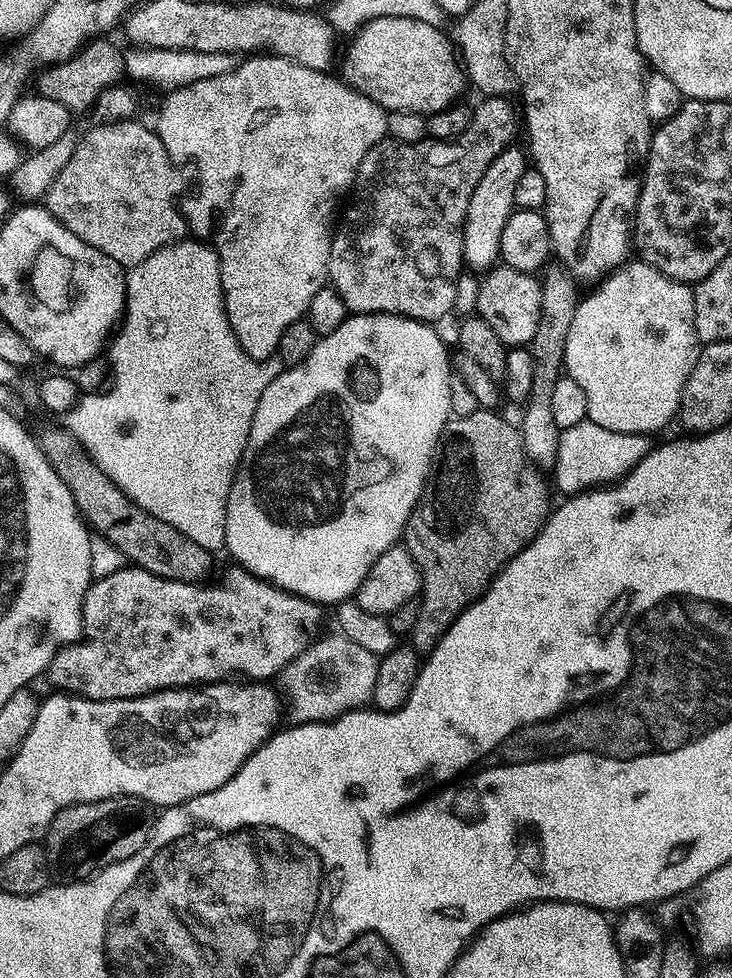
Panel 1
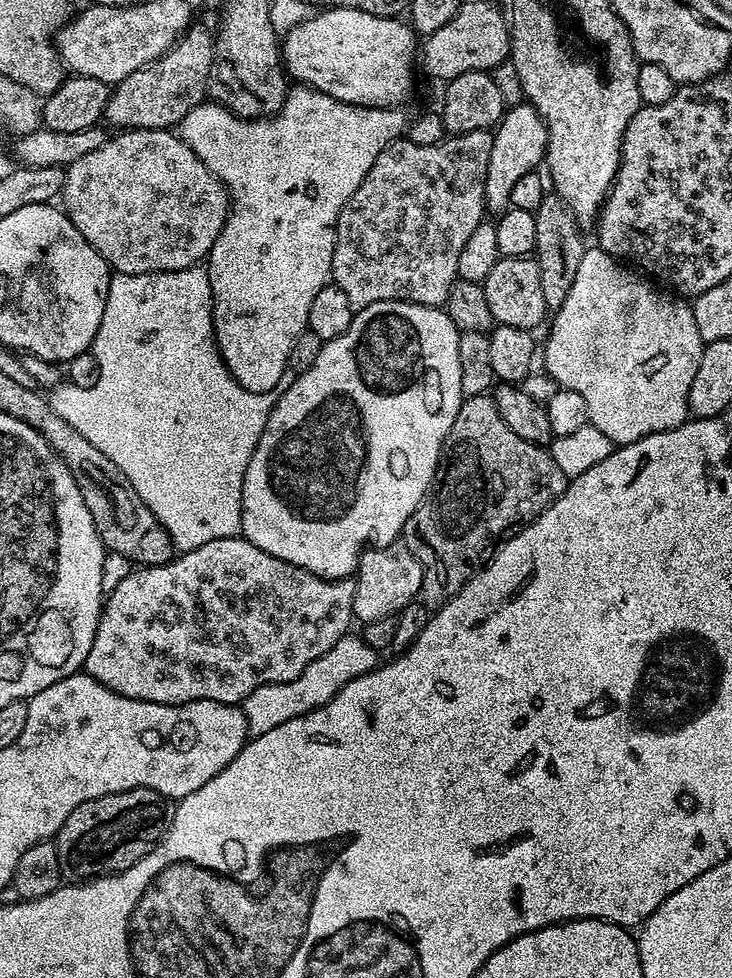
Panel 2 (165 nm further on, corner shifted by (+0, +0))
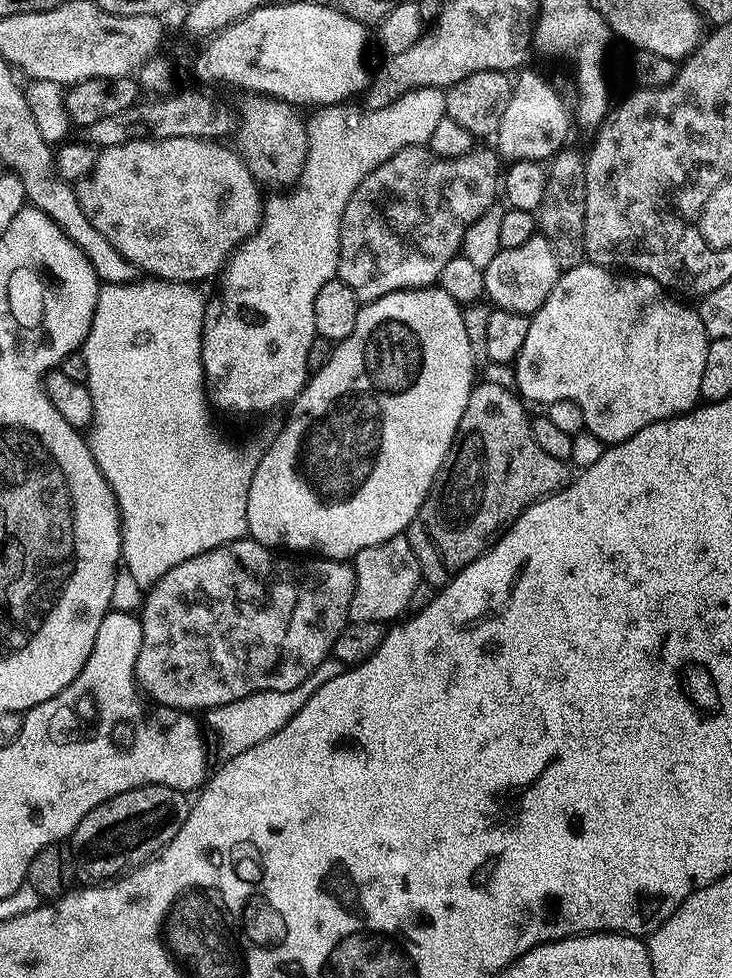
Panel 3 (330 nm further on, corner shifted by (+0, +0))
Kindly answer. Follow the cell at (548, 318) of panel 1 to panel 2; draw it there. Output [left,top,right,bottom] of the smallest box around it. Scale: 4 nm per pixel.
[534,194,586,310]

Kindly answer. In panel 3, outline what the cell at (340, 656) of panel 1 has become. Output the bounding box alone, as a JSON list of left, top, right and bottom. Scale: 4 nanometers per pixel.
[207,658,341,757]

